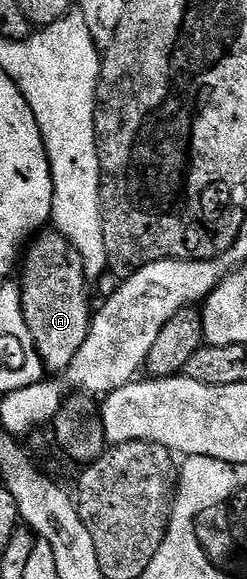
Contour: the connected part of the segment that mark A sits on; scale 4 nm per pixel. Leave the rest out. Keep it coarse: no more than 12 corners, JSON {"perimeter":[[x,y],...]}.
{"perimeter":[[45,230],[20,272],[23,318],[50,373],[93,322],[91,280],[64,234]]}

